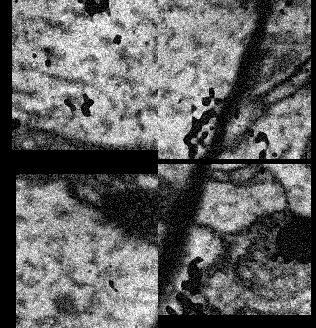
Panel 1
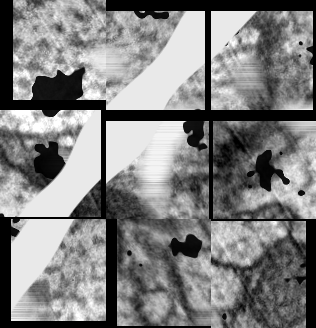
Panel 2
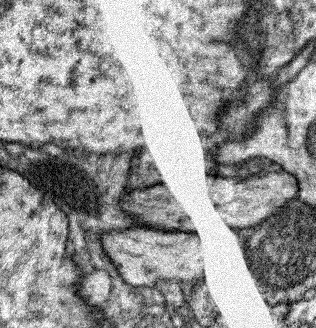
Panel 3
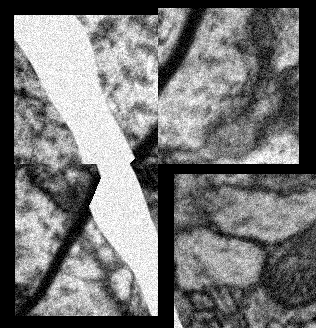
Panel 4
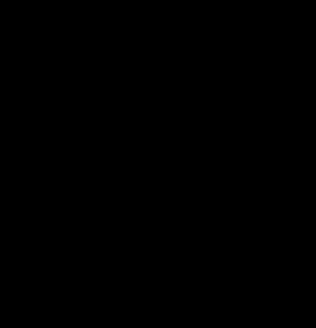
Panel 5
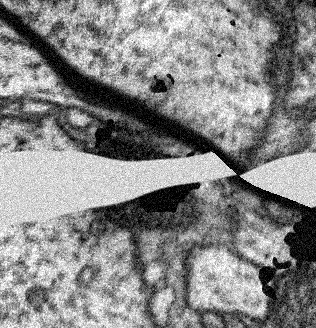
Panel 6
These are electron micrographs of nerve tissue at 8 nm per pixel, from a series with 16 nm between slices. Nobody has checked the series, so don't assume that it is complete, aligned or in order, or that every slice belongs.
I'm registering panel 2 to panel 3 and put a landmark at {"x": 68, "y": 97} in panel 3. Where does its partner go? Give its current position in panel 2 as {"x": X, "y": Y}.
{"x": 104, "y": 81}

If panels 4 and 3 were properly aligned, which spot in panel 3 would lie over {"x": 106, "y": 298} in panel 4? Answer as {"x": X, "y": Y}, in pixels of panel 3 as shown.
{"x": 78, "y": 302}

